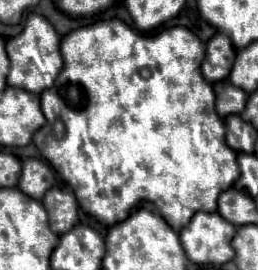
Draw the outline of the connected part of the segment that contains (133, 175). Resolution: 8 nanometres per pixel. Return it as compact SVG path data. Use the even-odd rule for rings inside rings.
M109 19L109 21L99 21L91 27L85 27L85 29L79 29L67 35L61 43L61 57L65 61L65 71L59 75L53 89L41 93L41 109L43 109L43 115L47 117L47 123L55 123L57 119L61 119L65 125L65 133L63 137L55 137L53 131L37 131L33 135L33 143L37 145L39 153L61 175L61 179L73 189L85 213L93 215L103 225L111 227L115 223L125 221L131 209L137 209L143 205L145 209L161 215L175 231L181 231L181 227L185 227L185 223L189 223L189 219L197 211L217 211L217 195L221 191L227 191L233 185L233 181L237 181L239 167L237 167L237 153L225 143L225 125L221 117L215 113L213 85L205 81L201 75L201 63L205 59L205 45L199 41L195 33L191 33L185 27L171 27L159 33L139 33L131 29L129 25L125 25L121 19ZM141 71L147 71L149 77L141 75ZM71 83L75 83L77 89L71 89Z

